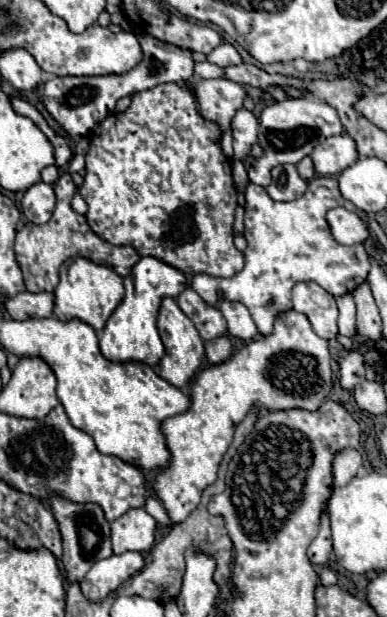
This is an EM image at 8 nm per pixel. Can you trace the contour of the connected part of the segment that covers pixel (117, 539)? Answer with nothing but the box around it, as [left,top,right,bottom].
[111,509,157,553]

